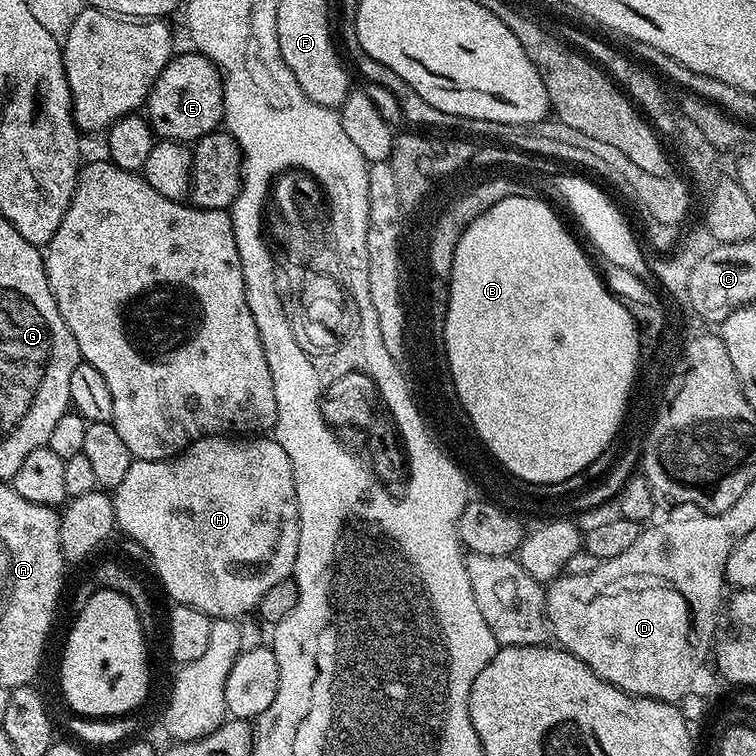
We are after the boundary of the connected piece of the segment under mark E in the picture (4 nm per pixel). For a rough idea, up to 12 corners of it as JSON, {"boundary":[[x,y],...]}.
{"boundary":[[173,55],[146,101],[157,137],[195,142],[224,119],[224,77]]}

